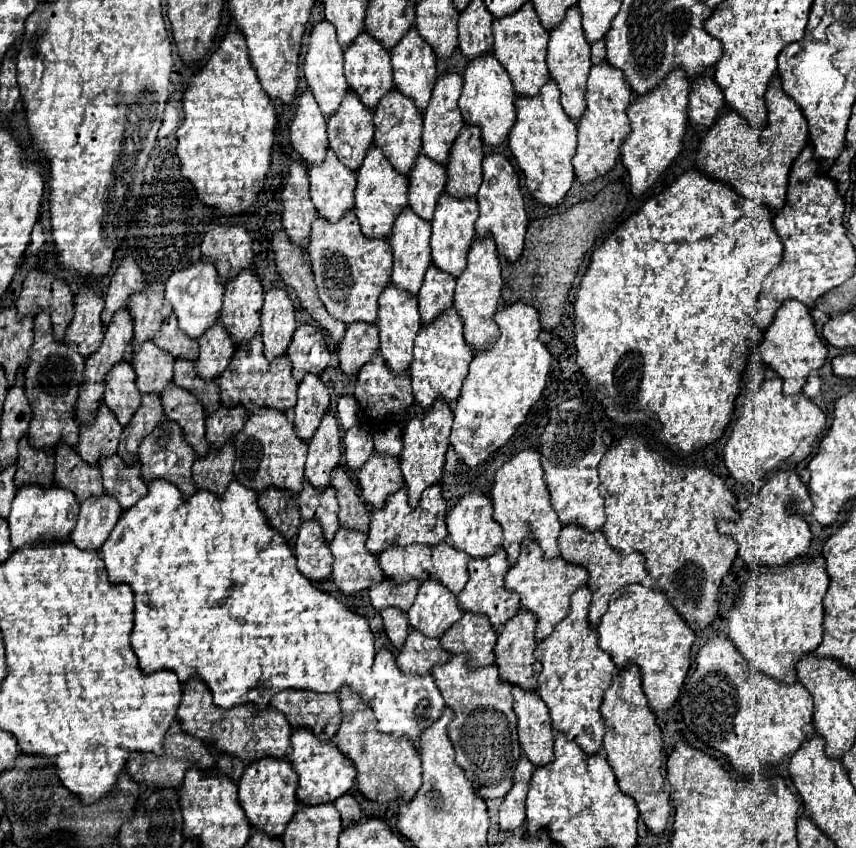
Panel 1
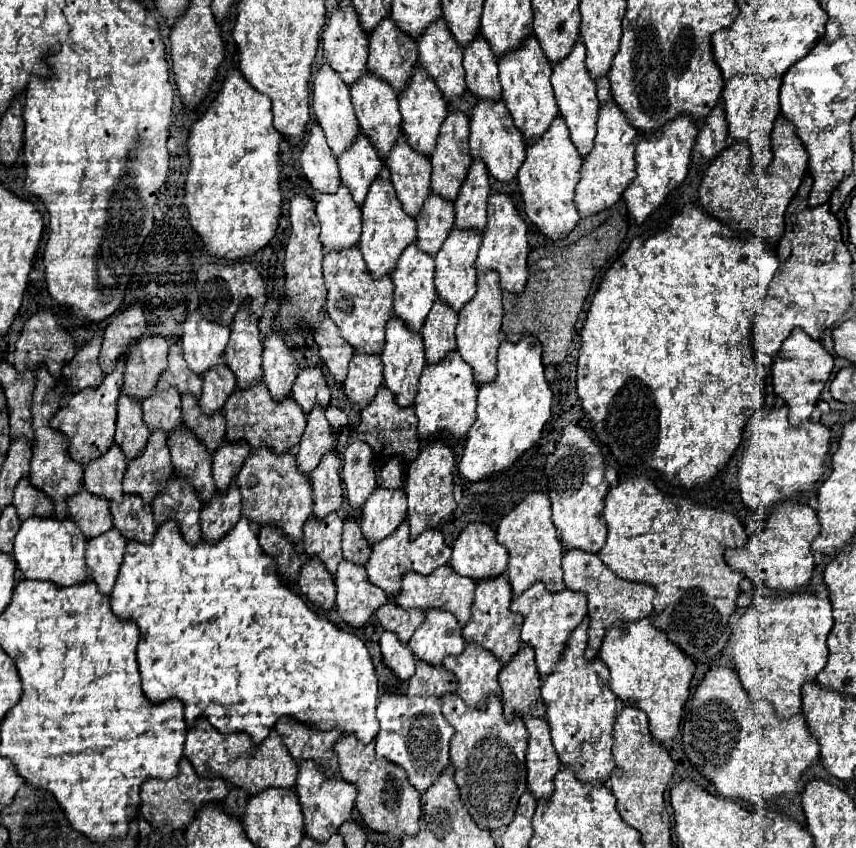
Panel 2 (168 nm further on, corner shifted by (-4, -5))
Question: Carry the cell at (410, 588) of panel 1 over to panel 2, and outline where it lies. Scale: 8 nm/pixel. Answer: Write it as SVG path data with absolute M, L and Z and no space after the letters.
M388 602L384 604L378 612L376 612L376 618L380 622L380 626L384 630L390 630L394 632L400 642L408 644L408 640L412 638L412 634L416 632L416 628L424 622L424 612L416 612L416 610L404 610L404 608L398 608L398 604L394 602Z

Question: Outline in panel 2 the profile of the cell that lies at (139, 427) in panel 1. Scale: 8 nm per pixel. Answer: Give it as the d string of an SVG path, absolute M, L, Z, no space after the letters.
M152 430L142 456L128 462L124 474L124 494L138 494L146 504L166 488L172 476L172 462L162 430Z

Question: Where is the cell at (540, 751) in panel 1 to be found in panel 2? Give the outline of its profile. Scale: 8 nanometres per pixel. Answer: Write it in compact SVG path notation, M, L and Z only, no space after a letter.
M526 718L524 720L530 742L526 752L526 770L528 770L528 790L534 800L548 800L552 794L552 780L560 770L560 760L550 740L550 728L546 720Z

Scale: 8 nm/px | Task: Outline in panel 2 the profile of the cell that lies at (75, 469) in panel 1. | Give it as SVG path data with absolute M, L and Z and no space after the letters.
M82 488L82 492L78 492L76 496L68 498L68 514L72 516L72 520L76 520L76 524L80 524L86 540L92 540L112 528L108 502L86 492L86 488Z

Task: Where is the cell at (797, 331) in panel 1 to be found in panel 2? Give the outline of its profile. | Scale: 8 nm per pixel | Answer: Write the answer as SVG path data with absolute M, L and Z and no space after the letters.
M794 330L792 336L782 344L782 354L774 360L771 376L774 376L774 392L788 404L788 420L792 426L802 424L812 416L814 406L820 402L820 392L824 390L824 384L830 380L832 368L832 356L822 348L820 342L810 340L810 336L802 330Z

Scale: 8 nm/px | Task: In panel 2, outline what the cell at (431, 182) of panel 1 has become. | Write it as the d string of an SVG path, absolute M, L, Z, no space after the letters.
M434 192L428 196L420 216L418 216L418 248L436 256L448 238L448 232L454 228L454 204L436 196Z

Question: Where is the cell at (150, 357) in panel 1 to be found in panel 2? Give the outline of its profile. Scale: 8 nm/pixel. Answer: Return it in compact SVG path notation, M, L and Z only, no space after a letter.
M174 388L162 394L156 392L152 398L146 398L142 402L142 410L144 410L144 424L148 426L148 430L162 428L170 436L182 424L180 396Z

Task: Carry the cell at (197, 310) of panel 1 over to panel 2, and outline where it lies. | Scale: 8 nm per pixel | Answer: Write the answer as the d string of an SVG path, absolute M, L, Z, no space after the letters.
M196 310L188 312L182 330L184 330L182 336L184 360L192 372L202 376L204 372L222 362L222 354L230 336L228 328L204 320L204 316Z

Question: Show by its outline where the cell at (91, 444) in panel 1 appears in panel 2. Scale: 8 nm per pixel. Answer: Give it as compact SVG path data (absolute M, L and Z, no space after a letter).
M114 444L100 460L94 460L84 470L84 488L106 500L120 500L120 496L124 496L122 492L124 468L126 468L124 454Z

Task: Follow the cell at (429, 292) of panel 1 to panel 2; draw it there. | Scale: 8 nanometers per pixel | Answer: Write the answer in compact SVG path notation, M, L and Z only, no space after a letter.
M436 300L422 328L424 352L428 364L436 364L444 360L444 356L448 356L452 350L456 350L456 336L454 336L456 324L458 324L456 312L444 302Z

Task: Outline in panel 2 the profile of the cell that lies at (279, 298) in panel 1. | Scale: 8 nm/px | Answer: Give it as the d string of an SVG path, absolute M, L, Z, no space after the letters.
M272 332L264 342L264 384L270 396L280 402L290 396L292 384L298 376L298 362L294 350L284 344L284 340Z

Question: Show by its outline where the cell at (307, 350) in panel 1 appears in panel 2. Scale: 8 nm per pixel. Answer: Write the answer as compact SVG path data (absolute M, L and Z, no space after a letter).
M306 366L300 370L292 388L292 400L296 400L304 414L308 414L316 404L320 404L320 408L330 406L330 388L320 366Z

